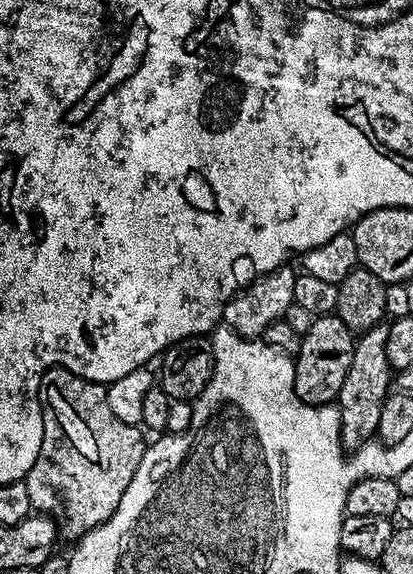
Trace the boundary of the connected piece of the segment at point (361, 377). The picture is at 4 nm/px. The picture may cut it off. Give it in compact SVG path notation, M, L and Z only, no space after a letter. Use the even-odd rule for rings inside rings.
M382 325L364 332L356 340L357 348L355 357L351 357L351 369L347 369L347 381L343 381L343 389L335 400L341 412L341 445L346 452L356 451L376 436L385 399L391 394L391 368L387 357L388 337L388 326Z

